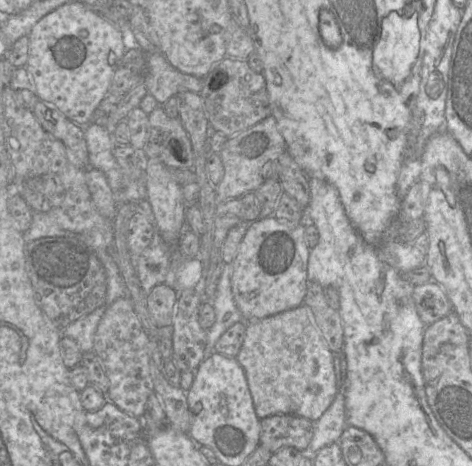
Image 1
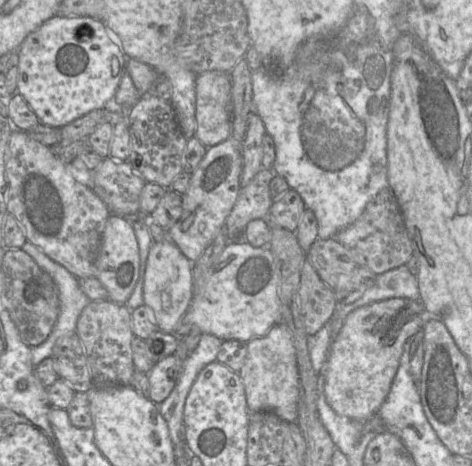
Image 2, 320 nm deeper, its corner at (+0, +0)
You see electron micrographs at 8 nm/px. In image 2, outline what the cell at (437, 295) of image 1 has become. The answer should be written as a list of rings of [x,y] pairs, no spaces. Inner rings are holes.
[[[389,298],[361,306],[347,315],[336,340],[330,338],[324,359],[324,362],[327,361],[324,395],[329,406],[337,414],[357,421],[367,421],[378,413],[391,389],[404,344],[415,333],[423,329],[427,321],[426,313],[428,312],[420,300]]]

